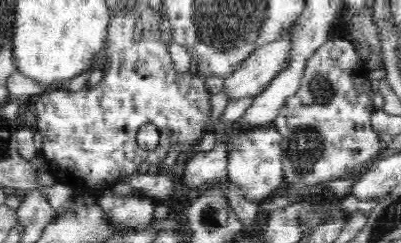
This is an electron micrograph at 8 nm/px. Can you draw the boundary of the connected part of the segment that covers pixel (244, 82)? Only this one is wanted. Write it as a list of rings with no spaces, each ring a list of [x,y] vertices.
[[[291,33],[277,42],[259,47],[246,61],[224,78],[224,91],[230,101],[255,97],[287,65],[291,55]]]

